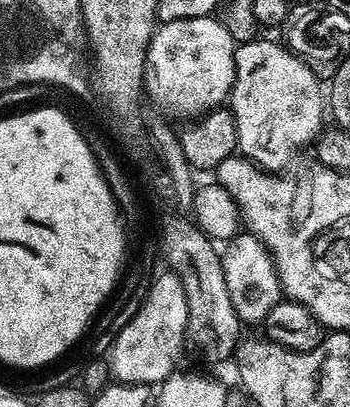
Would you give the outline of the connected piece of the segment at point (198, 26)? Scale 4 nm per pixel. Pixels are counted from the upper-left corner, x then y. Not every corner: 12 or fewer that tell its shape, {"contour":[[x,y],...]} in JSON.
{"contour":[[215,16],[157,25],[143,89],[169,119],[229,101],[238,43]]}

